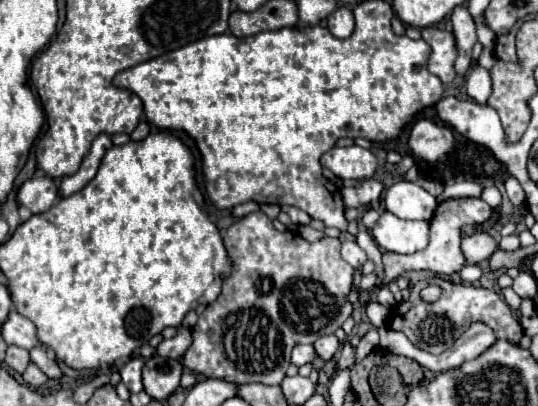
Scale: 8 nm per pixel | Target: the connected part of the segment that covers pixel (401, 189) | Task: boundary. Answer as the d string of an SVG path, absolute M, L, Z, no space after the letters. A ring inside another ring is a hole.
M396 182L386 190L386 210L404 220L430 220L438 206L436 198L412 182Z

